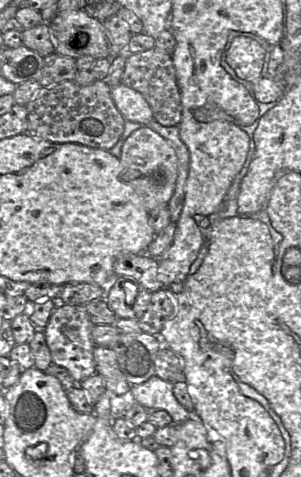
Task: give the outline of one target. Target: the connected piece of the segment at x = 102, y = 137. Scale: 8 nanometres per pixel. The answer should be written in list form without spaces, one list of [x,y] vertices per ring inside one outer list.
[[[74,80],[42,86],[25,105],[28,134],[55,143],[77,143],[95,149],[110,150],[120,139],[124,122],[116,107],[111,87],[103,80],[79,85]]]

